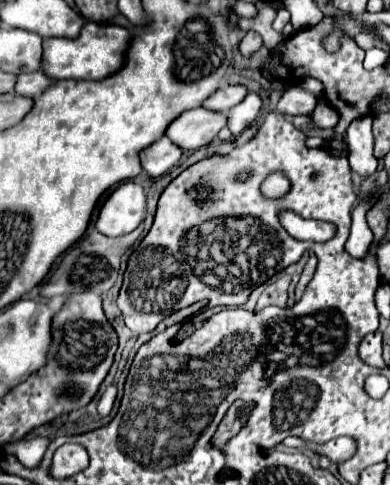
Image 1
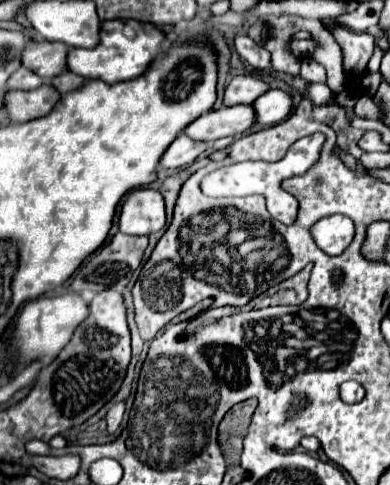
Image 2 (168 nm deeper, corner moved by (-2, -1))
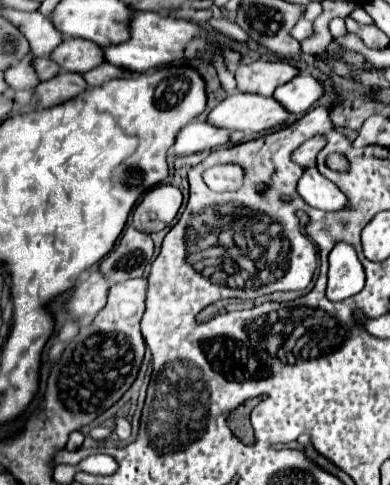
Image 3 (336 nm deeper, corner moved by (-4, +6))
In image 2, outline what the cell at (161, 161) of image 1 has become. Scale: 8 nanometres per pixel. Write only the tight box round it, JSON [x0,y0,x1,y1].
[160,133,208,169]

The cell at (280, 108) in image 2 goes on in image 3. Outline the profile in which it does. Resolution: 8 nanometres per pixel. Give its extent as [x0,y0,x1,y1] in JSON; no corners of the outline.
[272,74,322,114]

